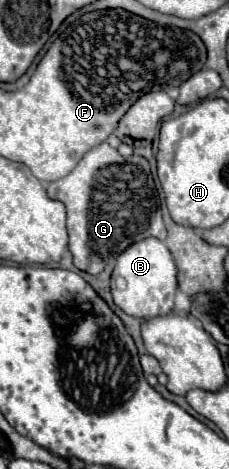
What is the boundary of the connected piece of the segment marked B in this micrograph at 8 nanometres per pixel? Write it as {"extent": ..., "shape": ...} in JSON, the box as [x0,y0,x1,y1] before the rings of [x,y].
{"extent":[112,237,178,319],"shape":[[[148,237],[140,243],[130,245],[116,261],[116,267],[112,271],[112,299],[114,303],[132,317],[142,317],[142,319],[154,319],[168,315],[174,307],[174,295],[178,289],[176,283],[176,265],[174,259],[168,251],[168,247],[154,239]]]}

